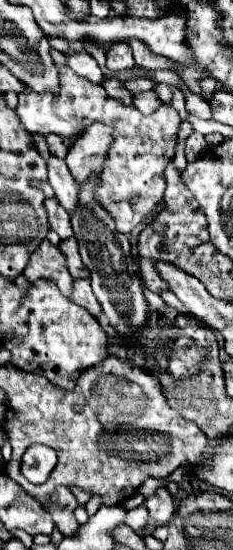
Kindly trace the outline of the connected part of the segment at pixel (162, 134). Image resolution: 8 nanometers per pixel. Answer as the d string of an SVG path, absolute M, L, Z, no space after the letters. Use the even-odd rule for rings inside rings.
M69 66L59 68L61 92L55 100L51 94L35 94L25 90L17 98L17 116L29 132L39 134L59 134L65 138L75 138L83 134L83 126L99 120L115 128L115 140L109 150L109 158L101 172L101 186L97 190L97 200L115 218L119 232L129 234L145 216L153 214L163 200L165 190L165 166L175 156L175 138L179 130L179 114L171 104L163 104L157 112L145 116L133 106L107 96L103 84L93 84L87 78L75 74Z

